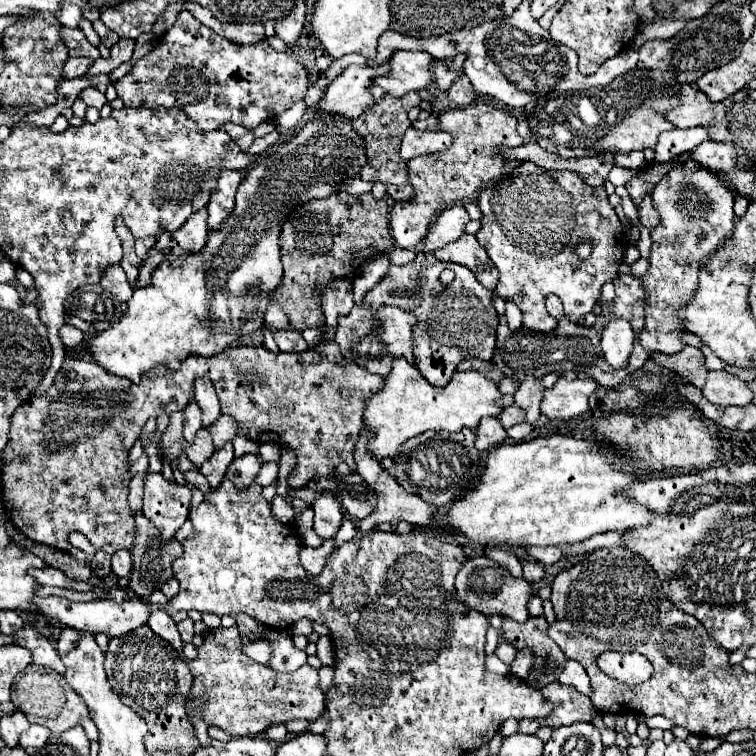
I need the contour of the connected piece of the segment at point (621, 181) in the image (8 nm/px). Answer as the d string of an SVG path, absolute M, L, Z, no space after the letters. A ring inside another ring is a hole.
M612 168L610 170L610 176L608 176L608 180L614 184L614 186L624 186L632 176L636 176L638 174L638 170L626 170L626 168Z

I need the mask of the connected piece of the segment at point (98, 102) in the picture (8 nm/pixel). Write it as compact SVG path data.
M92 86L82 90L82 100L86 102L86 106L96 106L96 108L102 108L106 104L106 96L98 88L92 88Z

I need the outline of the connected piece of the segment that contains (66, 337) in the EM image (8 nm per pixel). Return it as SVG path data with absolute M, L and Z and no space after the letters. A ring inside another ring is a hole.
M64 324L64 326L62 326L60 338L62 338L62 342L64 342L66 348L76 348L76 346L80 346L80 344L84 342L82 330L78 330L78 328L70 326L70 324Z

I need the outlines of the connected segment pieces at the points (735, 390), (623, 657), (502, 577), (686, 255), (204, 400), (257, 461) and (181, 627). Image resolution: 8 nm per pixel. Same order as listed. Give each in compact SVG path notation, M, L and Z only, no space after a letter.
M726 370L710 372L702 392L712 404L722 404L722 406L748 406L752 404L754 398L748 382L740 380L738 376Z
M602 652L596 664L602 672L626 684L640 684L652 676L652 664L638 652Z
M474 556L462 566L462 570L456 576L456 594L466 606L470 606L486 616L500 612L504 616L510 616L516 622L526 622L528 620L528 602L534 596L534 588L524 578L514 578L508 572L508 568L500 566L498 562L488 560L486 556Z
M684 154L680 160L684 162L682 170L668 172L668 176L658 182L656 192L652 192L654 208L662 220L660 226L650 232L654 242L648 258L650 270L642 276L648 304L640 344L650 352L666 354L676 354L686 348L682 336L686 336L688 330L684 330L684 322L680 322L680 310L684 310L692 294L696 294L700 266L734 234L734 196L712 172L702 170L690 154Z
M196 378L196 386L194 386L194 398L202 410L202 424L204 428L212 426L212 422L216 422L216 418L220 418L220 402L218 396L214 392L212 382L208 382L208 378Z
M246 454L242 458L234 458L234 462L228 466L226 478L232 480L238 490L244 490L254 482L262 464L264 462L262 462L260 454Z
M192 618L182 620L182 622L178 624L178 632L180 632L180 636L182 636L182 642L184 642L184 644L190 644L190 642L192 642L192 636L194 636L194 622L192 622Z

